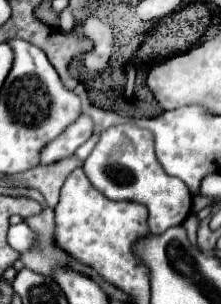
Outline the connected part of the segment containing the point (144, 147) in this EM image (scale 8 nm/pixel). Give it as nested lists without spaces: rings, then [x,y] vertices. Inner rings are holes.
[[[117,124],[103,130],[97,146],[83,162],[83,170],[89,182],[109,200],[135,200],[145,204],[149,208],[151,234],[163,234],[167,228],[183,224],[183,220],[191,214],[191,192],[187,190],[185,182],[165,174],[155,156],[153,132],[145,128]]]

